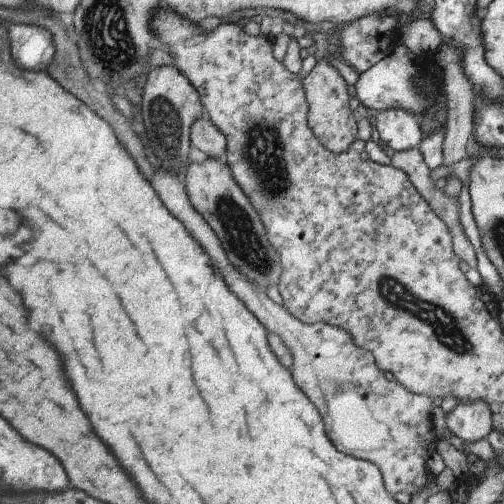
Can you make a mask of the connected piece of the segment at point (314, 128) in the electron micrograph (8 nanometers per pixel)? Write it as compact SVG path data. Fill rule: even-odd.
M316 63L312 71L304 80L310 104L309 124L311 131L319 137L322 146L333 153L346 152L350 145L357 139L357 122L352 115L354 111L354 99L351 88L344 81L332 64Z

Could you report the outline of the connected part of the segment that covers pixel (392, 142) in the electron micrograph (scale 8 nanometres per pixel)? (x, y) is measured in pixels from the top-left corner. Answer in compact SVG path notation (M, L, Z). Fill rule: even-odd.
M386 109L376 115L376 130L381 147L390 146L395 151L403 151L412 147L418 147L423 139L421 128L417 118L410 111L404 109Z

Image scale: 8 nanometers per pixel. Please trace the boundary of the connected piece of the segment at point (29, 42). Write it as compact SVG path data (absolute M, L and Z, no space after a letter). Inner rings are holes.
M8 24L12 30L14 56L20 66L28 70L48 70L56 56L54 34L46 28L26 26L26 24Z

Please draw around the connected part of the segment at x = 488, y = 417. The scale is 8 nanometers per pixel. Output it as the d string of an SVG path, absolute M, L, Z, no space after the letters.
M458 403L451 413L445 413L445 423L456 436L474 444L487 438L493 430L491 410L488 403Z

